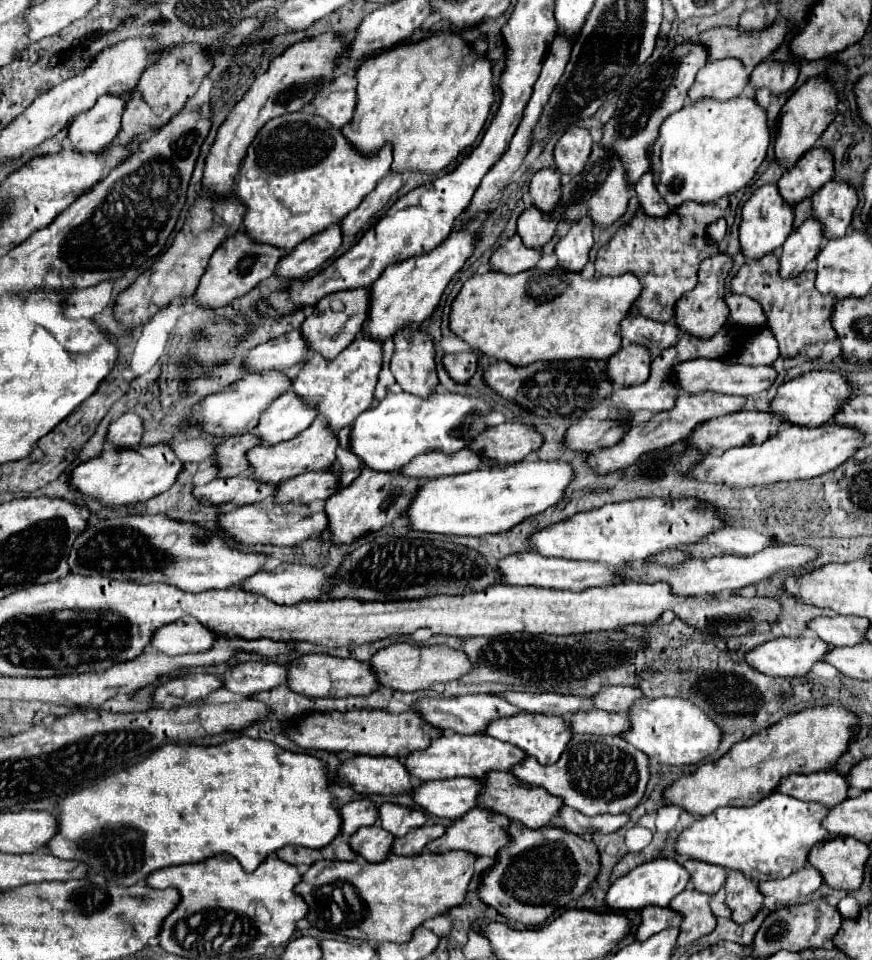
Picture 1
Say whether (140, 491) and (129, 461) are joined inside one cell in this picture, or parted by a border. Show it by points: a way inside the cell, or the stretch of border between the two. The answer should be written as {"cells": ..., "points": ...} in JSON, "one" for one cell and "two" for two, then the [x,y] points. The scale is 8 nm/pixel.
{"cells":"one","points":[[138,463]]}

